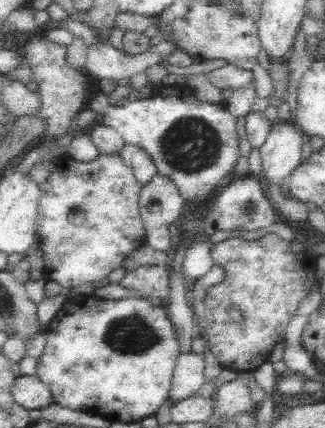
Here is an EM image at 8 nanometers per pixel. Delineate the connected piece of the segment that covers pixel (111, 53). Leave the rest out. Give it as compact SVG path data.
M163 38L157 46L139 55L127 55L105 40L96 40L87 46L85 67L99 80L130 79L139 72L163 62L178 49L177 41Z

